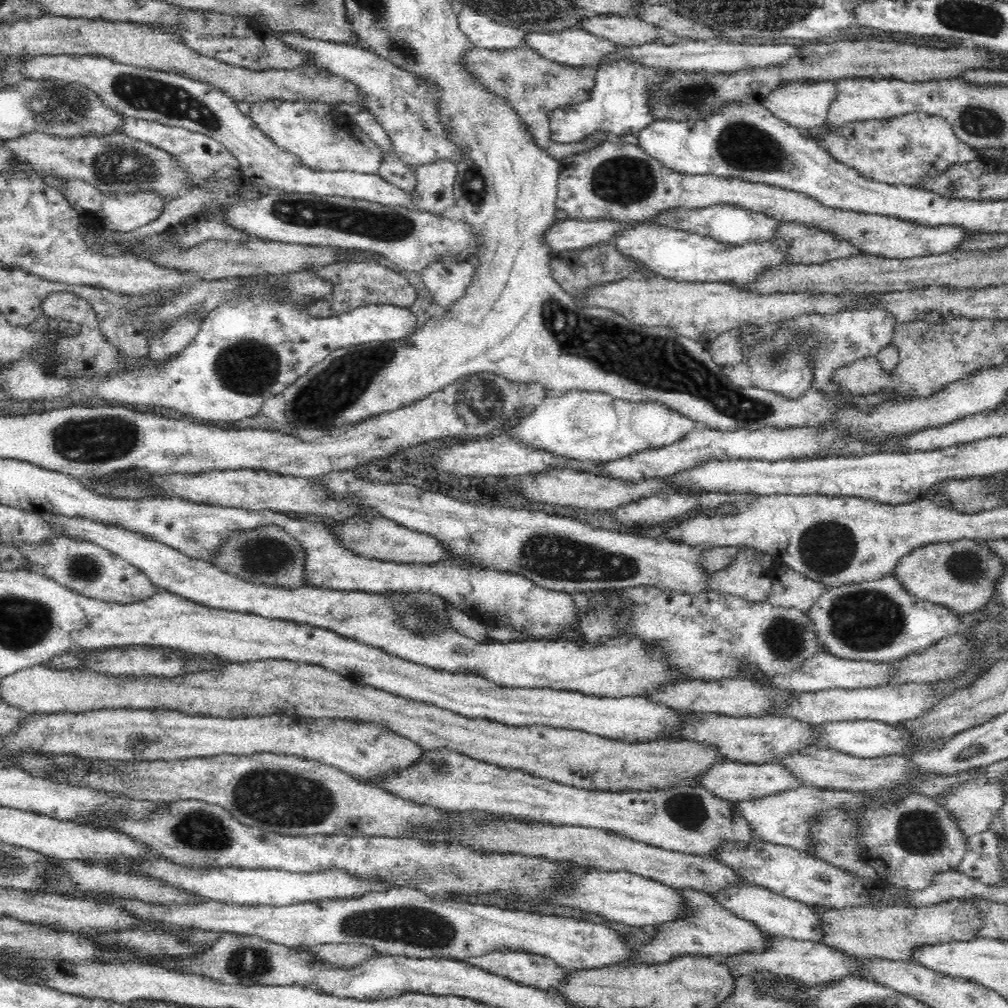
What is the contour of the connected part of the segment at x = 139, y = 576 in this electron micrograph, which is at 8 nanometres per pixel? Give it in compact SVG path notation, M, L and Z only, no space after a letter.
M58 538L40 546L16 547L32 562L32 573L45 575L74 592L82 592L84 596L132 604L154 595L154 585L138 568L89 540Z

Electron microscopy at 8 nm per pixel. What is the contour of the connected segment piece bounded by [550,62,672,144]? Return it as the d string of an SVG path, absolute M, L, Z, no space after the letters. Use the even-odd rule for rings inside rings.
M616 62L596 71L592 92L585 102L558 108L551 114L552 140L562 144L577 143L586 137L606 135L615 140L626 134L637 135L655 121L649 112L648 86L656 85L672 72L636 66L636 63Z

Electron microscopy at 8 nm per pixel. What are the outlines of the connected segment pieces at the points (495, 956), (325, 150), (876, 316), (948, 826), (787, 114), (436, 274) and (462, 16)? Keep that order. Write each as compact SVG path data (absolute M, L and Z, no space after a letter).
M522 949L489 950L480 956L461 957L458 962L537 989L553 990L566 974L552 959Z
M270 100L252 105L249 117L266 136L279 144L280 148L296 153L310 168L362 174L379 172L383 161L381 148L374 144L353 117L342 113L335 106L316 102Z
M858 307L854 311L844 311L838 315L804 315L795 319L788 319L776 323L777 328L795 327L802 329L814 329L815 336L823 340L823 347L815 352L815 371L813 386L822 392L836 392L838 395L852 395L842 387L832 383L832 374L840 366L848 366L850 362L862 358L877 356L878 352L889 344L892 336L893 325L896 320L888 311L880 310L878 307Z
M914 794L895 807L863 812L862 825L864 843L874 856L878 878L886 878L891 884L922 890L932 882L938 872L956 868L964 856L967 836L960 833L956 823L952 823L949 812L940 807L933 797Z
M818 81L786 84L771 93L762 103L772 114L780 120L796 128L812 129L828 123L832 104L838 100L838 87L833 81Z
M444 258L430 262L420 272L420 278L432 293L433 302L446 310L452 302L464 296L473 272L473 261Z
M464 6L457 16L460 31L473 47L478 48L518 48L523 44L525 31L492 20L469 6Z

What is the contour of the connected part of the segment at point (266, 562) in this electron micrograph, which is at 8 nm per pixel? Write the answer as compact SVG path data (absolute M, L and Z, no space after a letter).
M274 526L256 527L254 531L242 531L235 536L215 566L228 573L234 573L244 580L254 580L260 584L280 585L282 588L302 588L305 586L305 554L296 539L284 534Z

